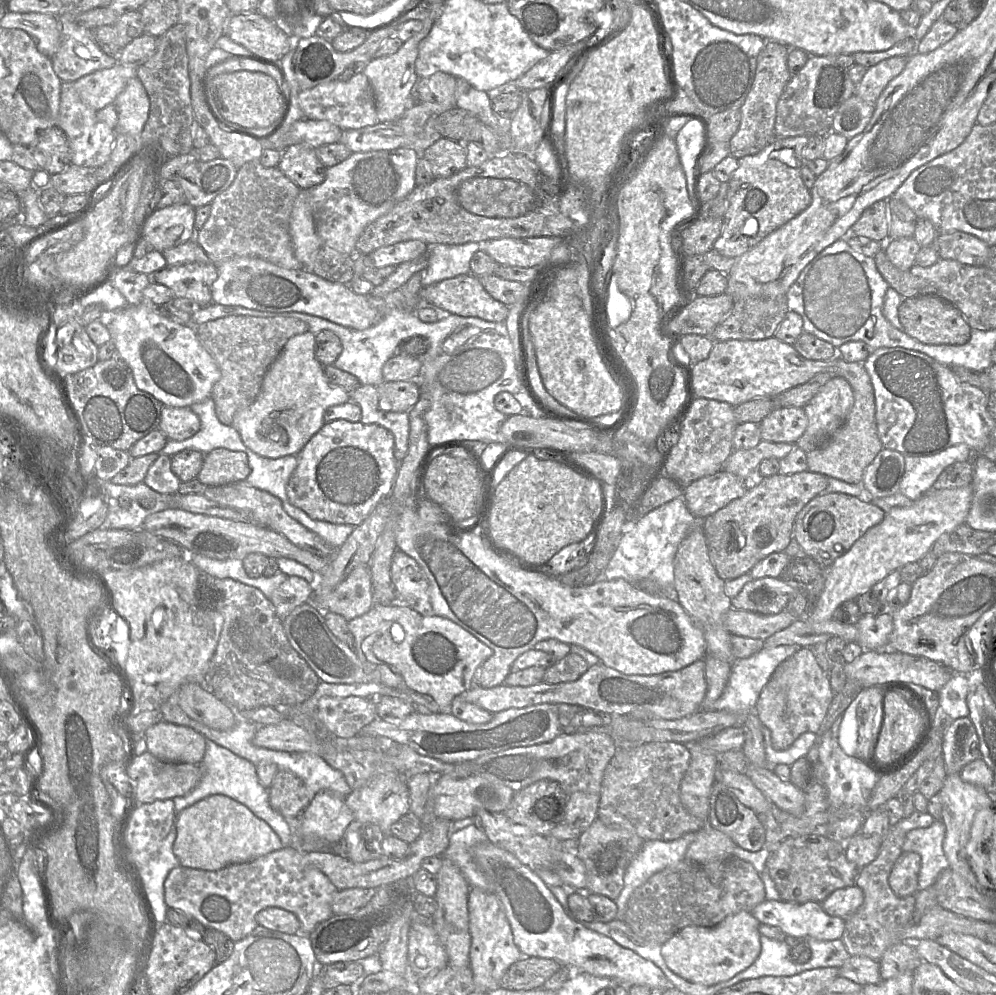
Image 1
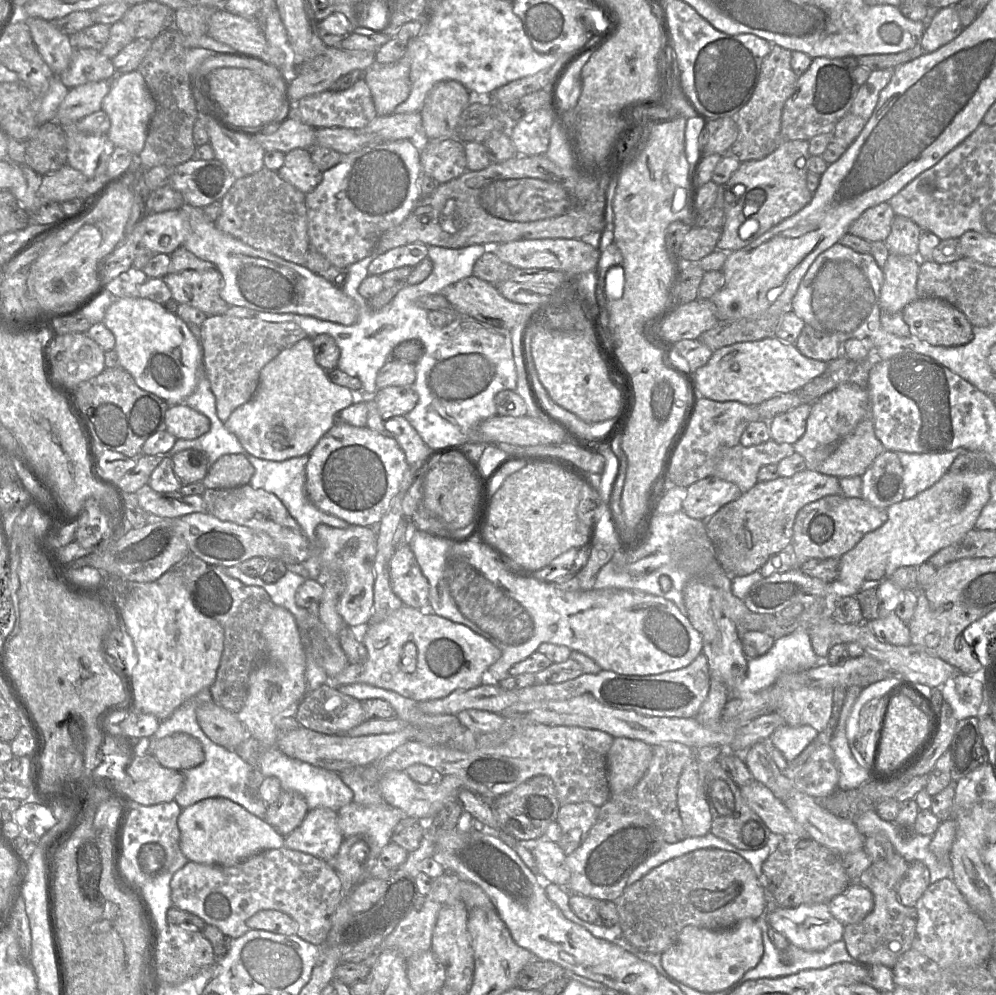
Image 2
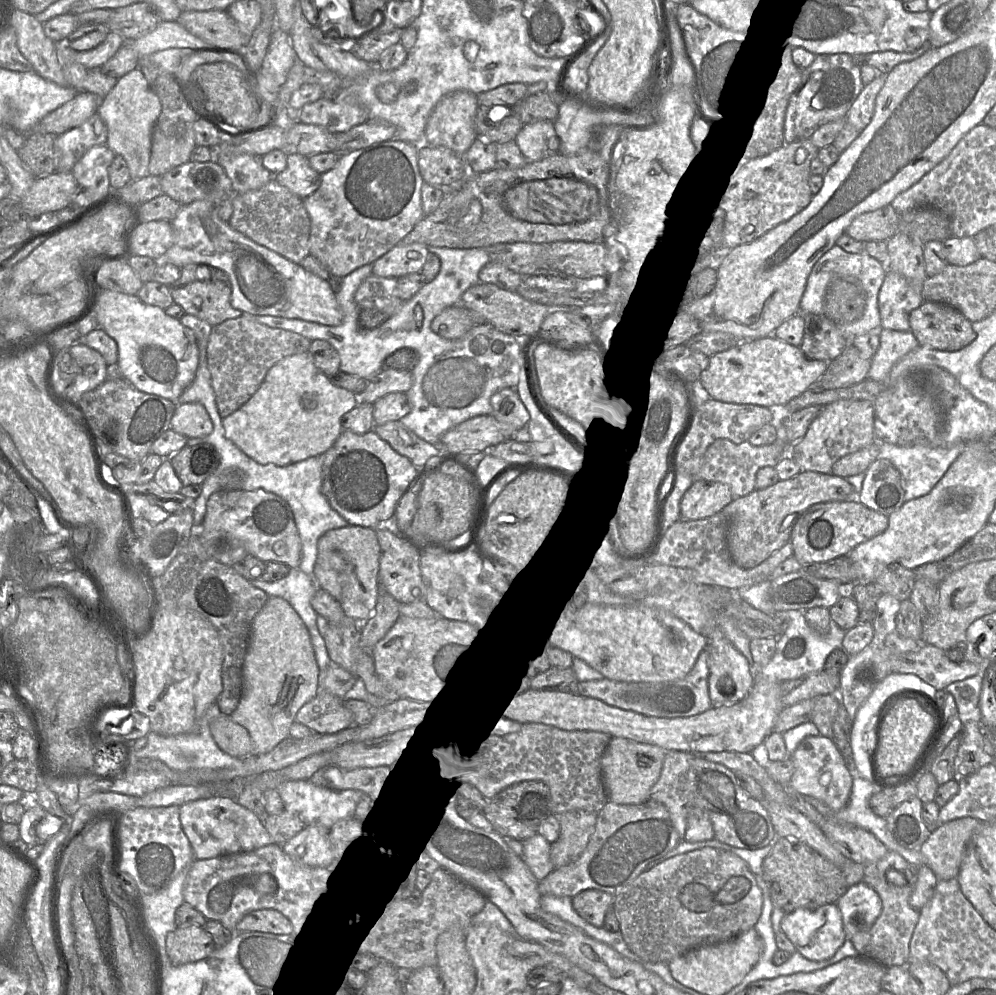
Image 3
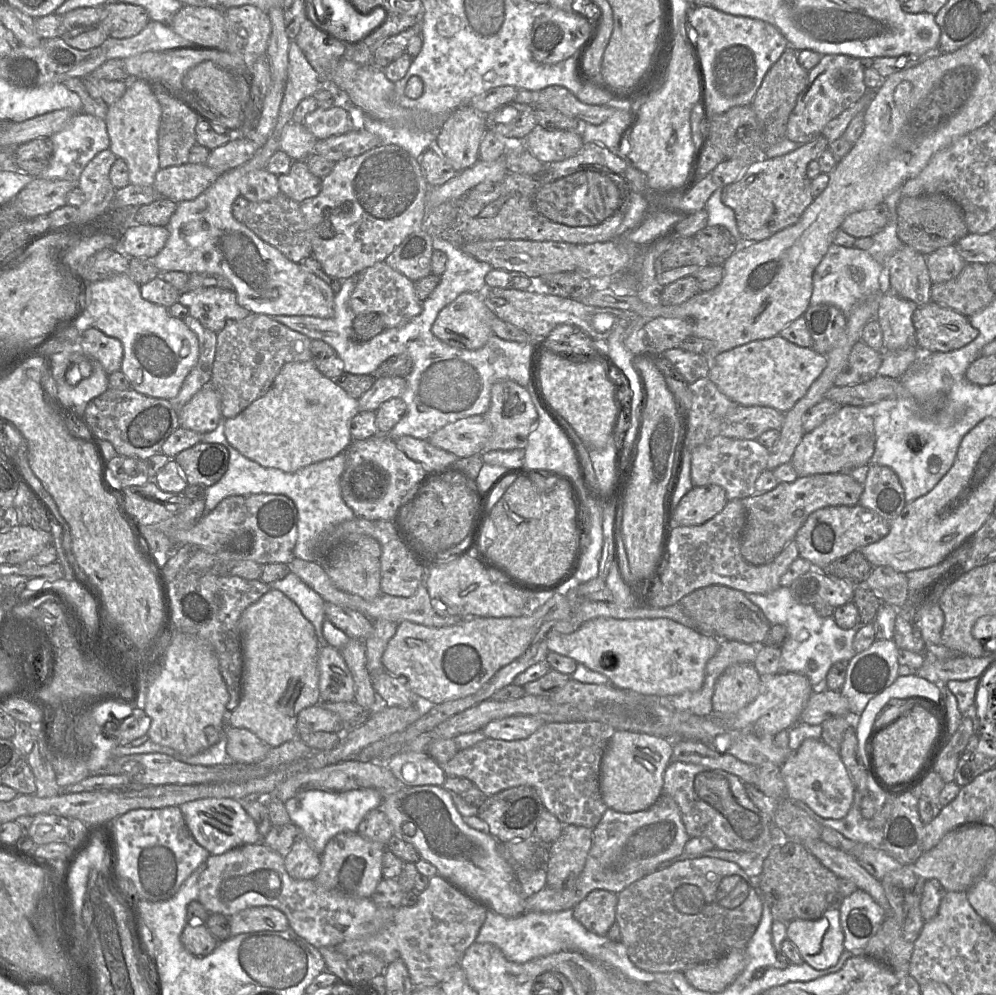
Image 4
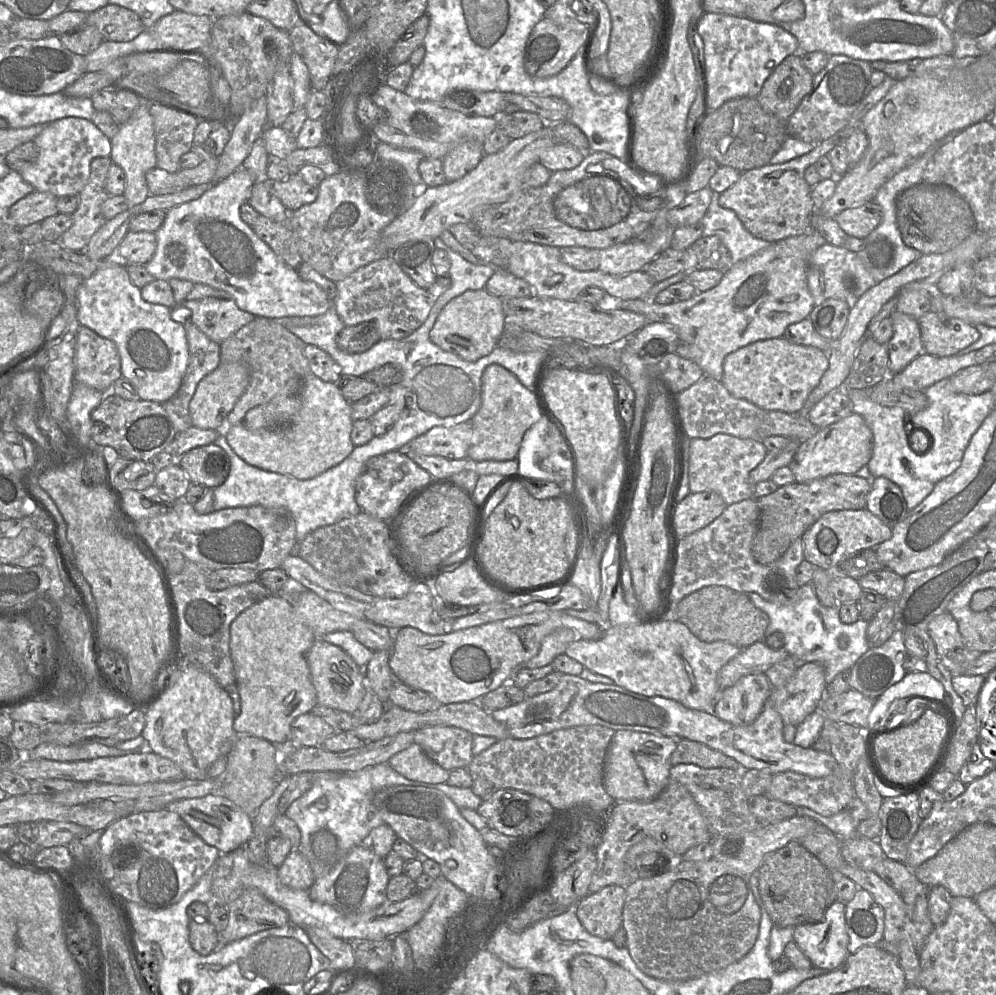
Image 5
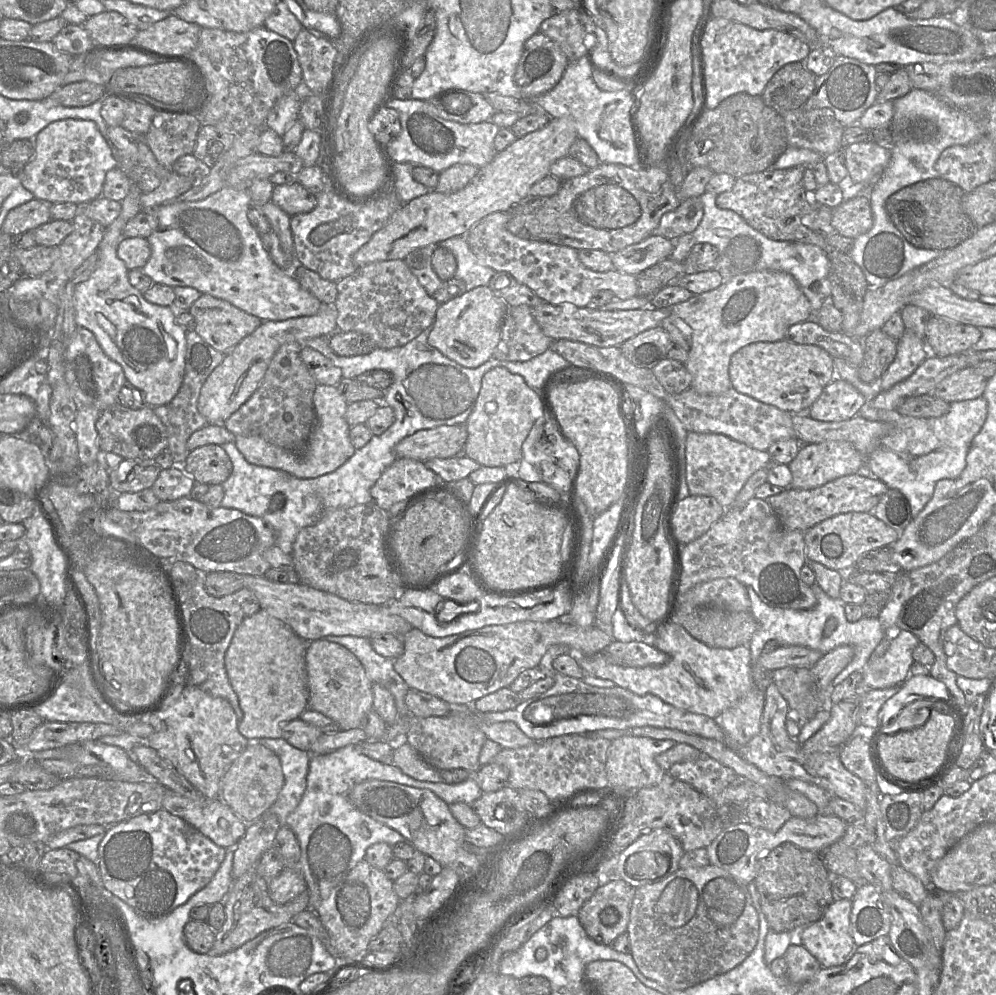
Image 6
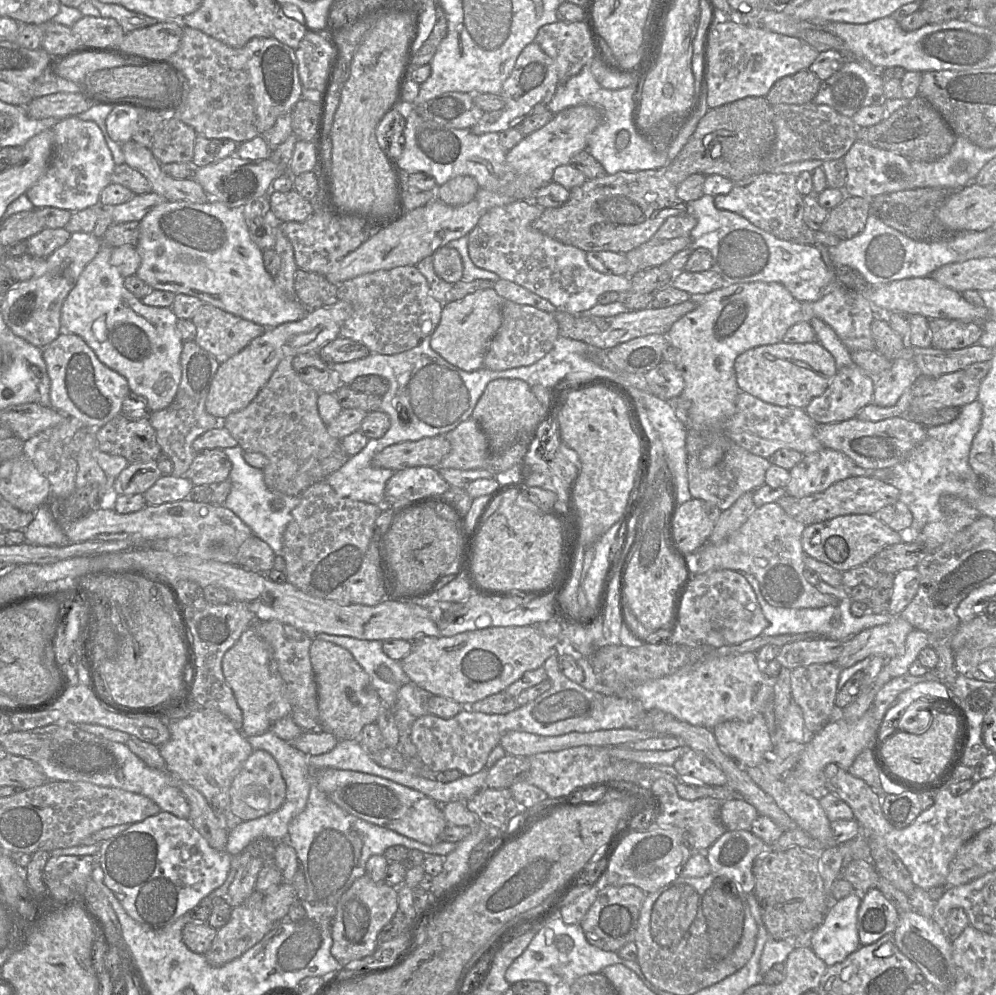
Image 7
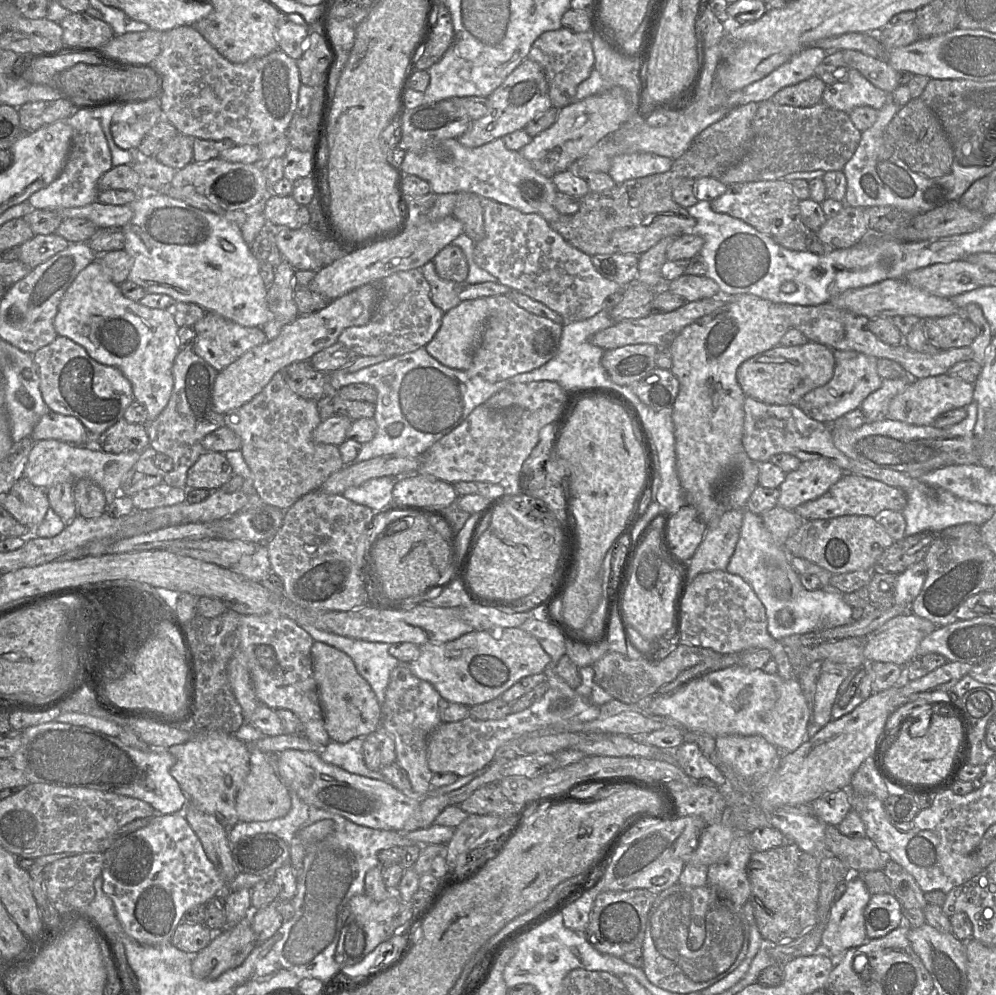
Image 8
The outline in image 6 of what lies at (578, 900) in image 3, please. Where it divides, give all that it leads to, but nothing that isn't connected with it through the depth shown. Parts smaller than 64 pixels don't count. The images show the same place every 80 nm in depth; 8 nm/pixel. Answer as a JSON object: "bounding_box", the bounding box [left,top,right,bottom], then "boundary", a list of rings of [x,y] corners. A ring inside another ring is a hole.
{"bounding_box":[577,878,635,945],"boundary":[[[609,878],[596,889],[577,914],[590,939],[612,945],[619,935],[626,933],[635,889],[619,878]]]}

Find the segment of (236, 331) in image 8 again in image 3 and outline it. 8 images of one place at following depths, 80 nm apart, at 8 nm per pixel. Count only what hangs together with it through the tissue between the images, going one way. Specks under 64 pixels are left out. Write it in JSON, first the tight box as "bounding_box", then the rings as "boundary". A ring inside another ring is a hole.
{"bounding_box":[170,281,242,326],"boundary":[[[194,281],[183,286],[170,286],[173,301],[180,305],[185,313],[194,315],[211,326],[218,325],[227,319],[242,316],[241,310],[230,304],[231,288],[222,281]]]}

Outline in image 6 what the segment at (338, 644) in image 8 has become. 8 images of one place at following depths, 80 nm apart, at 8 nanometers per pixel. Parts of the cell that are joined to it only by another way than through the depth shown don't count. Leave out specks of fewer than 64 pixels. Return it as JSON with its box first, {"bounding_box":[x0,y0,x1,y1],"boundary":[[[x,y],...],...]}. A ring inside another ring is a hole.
{"bounding_box":[321,635,410,715],"boundary":[[[328,635],[321,639],[346,647],[360,661],[370,682],[381,684],[391,692],[398,715],[410,713],[405,704],[410,687],[395,671],[393,659],[379,655],[373,649],[370,639],[352,635]]]}

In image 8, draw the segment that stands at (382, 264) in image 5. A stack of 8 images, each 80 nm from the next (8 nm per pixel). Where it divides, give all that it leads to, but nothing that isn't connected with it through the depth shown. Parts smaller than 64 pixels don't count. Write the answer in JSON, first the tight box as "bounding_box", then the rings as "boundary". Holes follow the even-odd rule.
{"bounding_box":[338,269,444,356],"boundary":[[[420,269],[396,272],[381,279],[376,283],[376,287],[380,292],[380,300],[370,321],[364,326],[353,326],[344,329],[338,341],[358,356],[399,356],[425,347],[439,330],[444,312],[432,302],[430,285]]]}

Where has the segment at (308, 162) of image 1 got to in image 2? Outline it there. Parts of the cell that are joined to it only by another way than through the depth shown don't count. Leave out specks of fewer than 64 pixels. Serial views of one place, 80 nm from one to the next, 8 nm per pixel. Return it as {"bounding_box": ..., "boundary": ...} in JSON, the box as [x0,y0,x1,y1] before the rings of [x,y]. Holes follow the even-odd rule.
{"bounding_box":[278,149,323,194],"boundary":[[[294,149],[284,155],[278,175],[298,190],[307,194],[322,181],[323,172],[313,163],[311,149]]]}

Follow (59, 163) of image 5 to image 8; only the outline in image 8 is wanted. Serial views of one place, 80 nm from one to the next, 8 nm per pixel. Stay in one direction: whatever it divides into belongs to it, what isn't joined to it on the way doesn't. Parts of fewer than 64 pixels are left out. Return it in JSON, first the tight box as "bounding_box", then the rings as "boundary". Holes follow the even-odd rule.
{"bounding_box":[28,110,113,210],"boundary":[[[77,110],[73,115],[66,119],[66,122],[72,128],[70,150],[68,153],[66,163],[59,176],[51,184],[35,192],[29,197],[28,202],[35,209],[48,210],[84,207],[86,205],[93,203],[97,200],[99,195],[97,188],[98,180],[104,173],[111,170],[113,167],[111,152],[103,129],[101,127],[101,123],[97,118],[94,118],[92,116],[91,110]]]}

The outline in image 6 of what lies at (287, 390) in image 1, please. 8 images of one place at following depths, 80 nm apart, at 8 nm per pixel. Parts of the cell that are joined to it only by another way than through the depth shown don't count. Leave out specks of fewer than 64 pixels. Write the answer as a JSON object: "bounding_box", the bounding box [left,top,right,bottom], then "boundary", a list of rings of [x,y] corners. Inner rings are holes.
{"bounding_box":[234,385,356,479],"boundary":[[[317,385],[313,395],[315,424],[302,453],[288,451],[259,436],[235,436],[234,444],[245,460],[253,465],[286,472],[296,478],[312,479],[331,473],[342,466],[356,449],[350,440],[350,426],[345,413],[348,403],[336,386]]]}

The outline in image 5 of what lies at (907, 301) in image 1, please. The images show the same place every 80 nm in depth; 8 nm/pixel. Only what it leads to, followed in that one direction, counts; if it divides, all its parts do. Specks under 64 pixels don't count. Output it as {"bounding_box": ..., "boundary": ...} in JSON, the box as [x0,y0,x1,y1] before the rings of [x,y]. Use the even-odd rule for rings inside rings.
{"bounding_box":[918,310,980,355],"boundary":[[[935,310],[928,311],[918,321],[924,351],[931,355],[955,355],[980,338],[974,325]]]}

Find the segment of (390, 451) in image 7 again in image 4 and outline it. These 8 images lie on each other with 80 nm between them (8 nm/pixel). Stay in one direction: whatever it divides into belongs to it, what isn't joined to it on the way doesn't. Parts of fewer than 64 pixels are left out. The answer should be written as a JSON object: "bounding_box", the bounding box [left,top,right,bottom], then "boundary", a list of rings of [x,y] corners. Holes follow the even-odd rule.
{"bounding_box":[427,415,491,458],"boundary":[[[485,415],[470,416],[448,424],[433,433],[427,441],[457,458],[482,454],[491,436]]]}

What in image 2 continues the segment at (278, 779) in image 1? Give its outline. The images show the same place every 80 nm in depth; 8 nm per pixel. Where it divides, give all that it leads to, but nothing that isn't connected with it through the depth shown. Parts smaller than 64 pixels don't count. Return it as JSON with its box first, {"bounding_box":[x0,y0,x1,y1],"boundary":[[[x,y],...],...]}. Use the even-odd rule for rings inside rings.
{"bounding_box":[265,790,308,839],"boundary":[[[282,790],[279,798],[267,807],[265,821],[285,839],[302,823],[308,811],[307,803],[300,794]]]}

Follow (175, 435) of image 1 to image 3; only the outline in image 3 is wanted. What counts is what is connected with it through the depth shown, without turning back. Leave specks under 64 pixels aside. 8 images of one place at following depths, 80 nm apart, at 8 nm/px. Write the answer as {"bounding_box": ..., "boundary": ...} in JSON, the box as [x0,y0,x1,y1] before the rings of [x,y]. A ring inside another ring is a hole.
{"bounding_box":[170,403,213,438],"boundary":[[[177,403],[170,429],[187,438],[198,438],[209,435],[213,431],[213,423],[202,404]]]}

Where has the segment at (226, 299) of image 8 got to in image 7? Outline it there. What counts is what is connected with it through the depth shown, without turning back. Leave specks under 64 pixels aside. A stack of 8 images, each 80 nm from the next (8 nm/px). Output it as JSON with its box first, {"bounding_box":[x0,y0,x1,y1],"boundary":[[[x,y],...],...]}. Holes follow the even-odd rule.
{"bounding_box":[135,200,308,328],"boundary":[[[215,200],[200,204],[165,201],[150,210],[140,220],[139,228],[136,248],[141,257],[141,264],[135,275],[152,289],[195,296],[203,303],[265,328],[300,320],[308,313],[297,296],[296,299],[283,296],[277,288],[275,279],[266,271],[263,264],[263,251],[250,237],[243,207],[229,208]]]}

